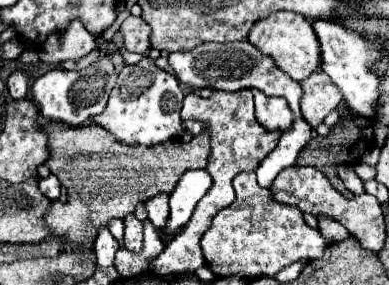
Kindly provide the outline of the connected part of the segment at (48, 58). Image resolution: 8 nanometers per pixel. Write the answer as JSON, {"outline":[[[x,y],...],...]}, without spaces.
{"outline":[[[73,21],[61,35],[51,35],[47,45],[39,51],[39,59],[45,63],[63,63],[63,61],[79,61],[87,53],[97,47],[97,41],[87,33],[81,21]]]}

